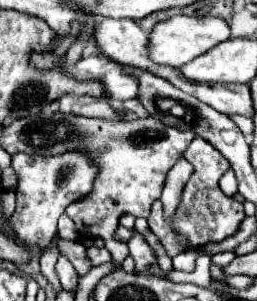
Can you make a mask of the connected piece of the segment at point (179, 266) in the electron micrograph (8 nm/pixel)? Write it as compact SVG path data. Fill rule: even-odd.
M187 250L179 256L173 258L173 266L175 270L183 270L183 272L193 272L195 270L195 258L197 258L197 250Z

